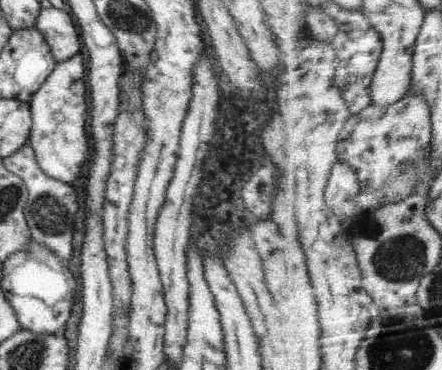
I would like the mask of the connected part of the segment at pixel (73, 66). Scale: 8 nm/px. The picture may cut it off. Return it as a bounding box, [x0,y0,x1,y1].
[27,53,89,185]

